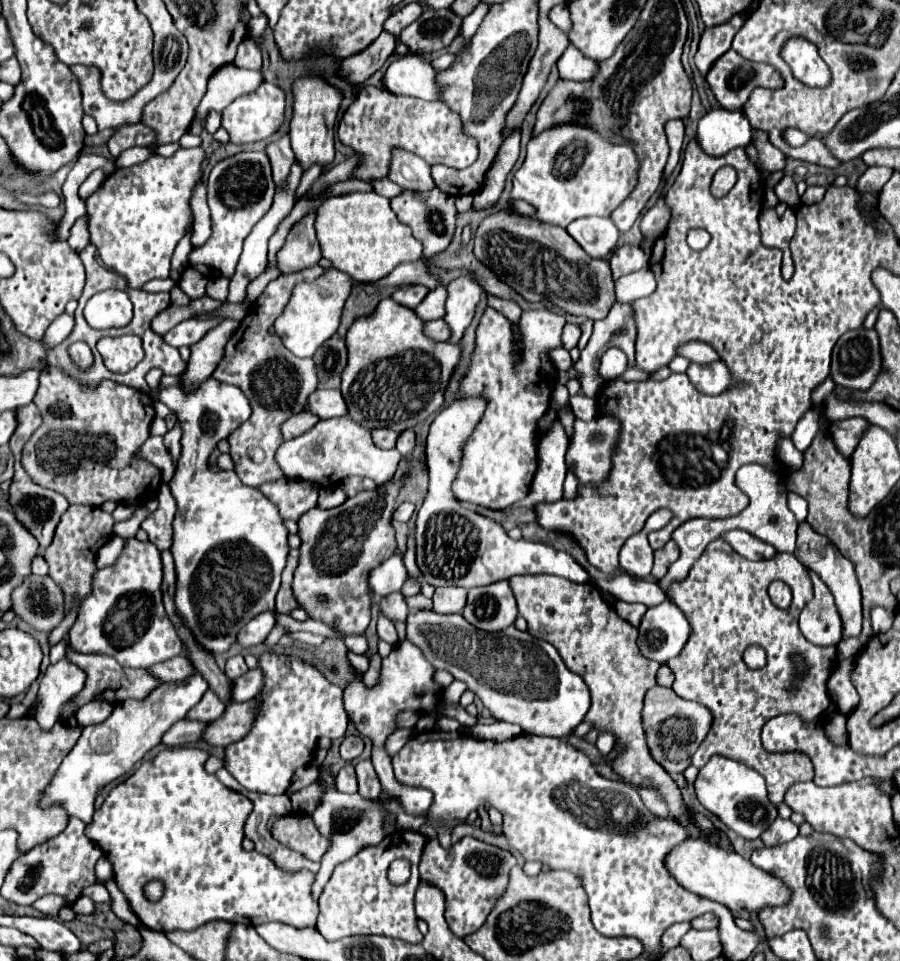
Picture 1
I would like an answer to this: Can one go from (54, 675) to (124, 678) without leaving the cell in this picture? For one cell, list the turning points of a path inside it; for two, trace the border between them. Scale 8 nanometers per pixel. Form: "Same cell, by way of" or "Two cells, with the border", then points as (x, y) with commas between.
Two cells, with the border (66, 657), (67, 660), (78, 665), (86, 674), (84, 688), (76, 696), (73, 696), (68, 703)

